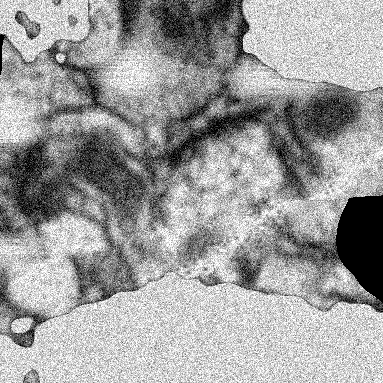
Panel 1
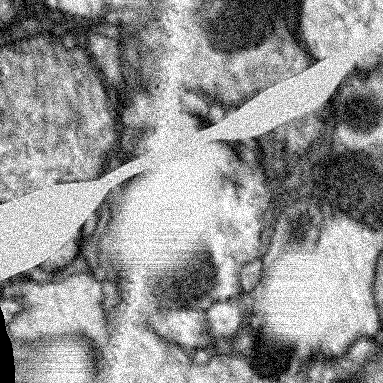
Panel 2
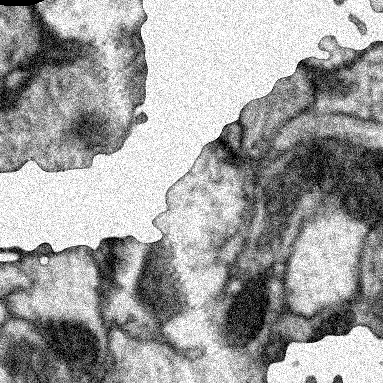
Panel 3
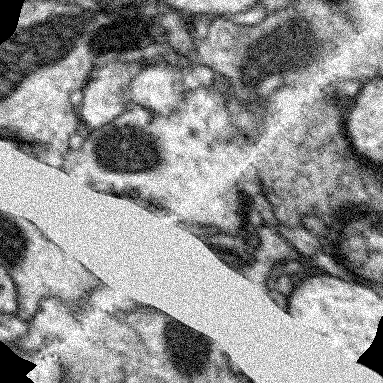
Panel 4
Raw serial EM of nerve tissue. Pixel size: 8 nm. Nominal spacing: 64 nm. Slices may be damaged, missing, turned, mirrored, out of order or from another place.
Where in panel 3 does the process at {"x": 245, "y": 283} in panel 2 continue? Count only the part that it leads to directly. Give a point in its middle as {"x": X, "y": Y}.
{"x": 231, "y": 250}

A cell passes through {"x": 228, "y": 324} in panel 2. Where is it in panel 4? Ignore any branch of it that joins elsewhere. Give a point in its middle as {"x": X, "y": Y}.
{"x": 163, "y": 89}

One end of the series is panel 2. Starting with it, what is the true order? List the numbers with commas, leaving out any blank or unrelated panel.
2, 3, 1, 4

